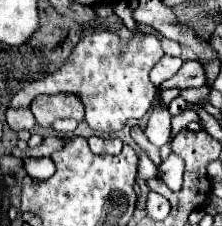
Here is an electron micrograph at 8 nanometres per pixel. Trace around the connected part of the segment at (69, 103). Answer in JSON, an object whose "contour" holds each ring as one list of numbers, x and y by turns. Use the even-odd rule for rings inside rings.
{"contour":[[54,94,54,96,38,96,30,106,38,126,50,128,58,118,74,118,84,122,84,106,74,94]]}

